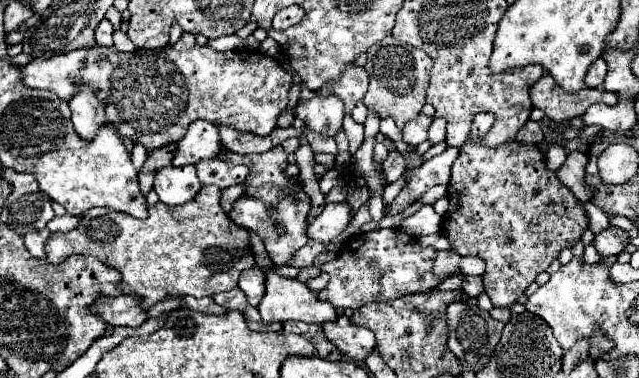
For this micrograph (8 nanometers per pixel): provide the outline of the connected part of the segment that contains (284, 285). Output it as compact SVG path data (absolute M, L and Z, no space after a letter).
M274 264L270 268L264 268L264 276L266 276L266 294L264 294L262 302L258 304L258 310L260 310L260 316L264 322L302 320L308 324L324 324L324 322L334 322L338 318L336 310L330 302L320 302L302 280L280 276L278 268Z

